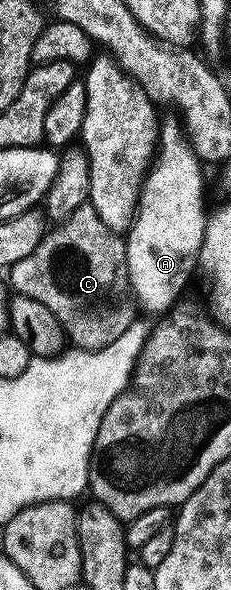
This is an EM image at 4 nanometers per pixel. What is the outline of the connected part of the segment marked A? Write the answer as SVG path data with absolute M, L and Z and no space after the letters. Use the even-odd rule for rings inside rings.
M170 139L161 144L160 158L143 184L141 206L126 239L130 290L137 306L151 311L154 317L169 312L179 302L178 294L185 289L194 262L199 262L202 238L206 235L208 213L202 209L203 164L190 150L189 142L181 142Z

